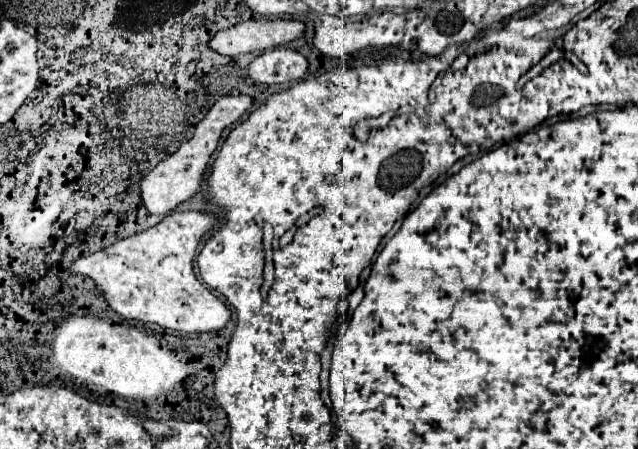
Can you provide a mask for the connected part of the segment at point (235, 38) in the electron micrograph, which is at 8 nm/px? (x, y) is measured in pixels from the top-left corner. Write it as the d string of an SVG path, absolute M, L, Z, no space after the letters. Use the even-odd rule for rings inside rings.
M249 19L249 21L243 21L243 23L235 25L235 27L219 31L209 41L209 47L213 51L221 53L221 55L237 57L237 55L243 55L243 53L275 49L277 45L285 45L285 43L291 43L291 41L299 39L303 33L305 33L305 23L297 21L297 19Z

